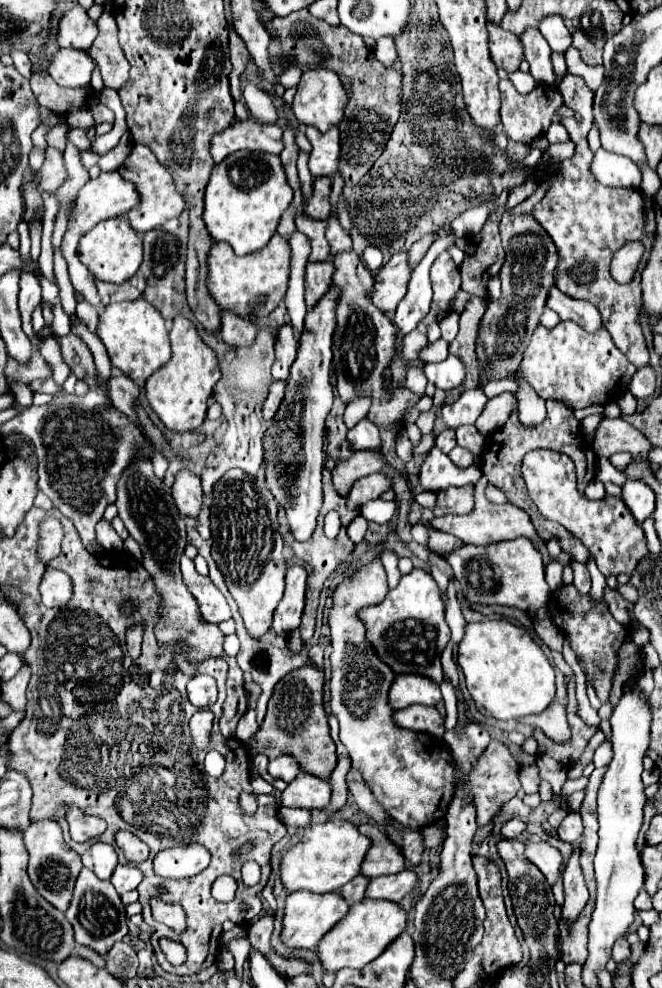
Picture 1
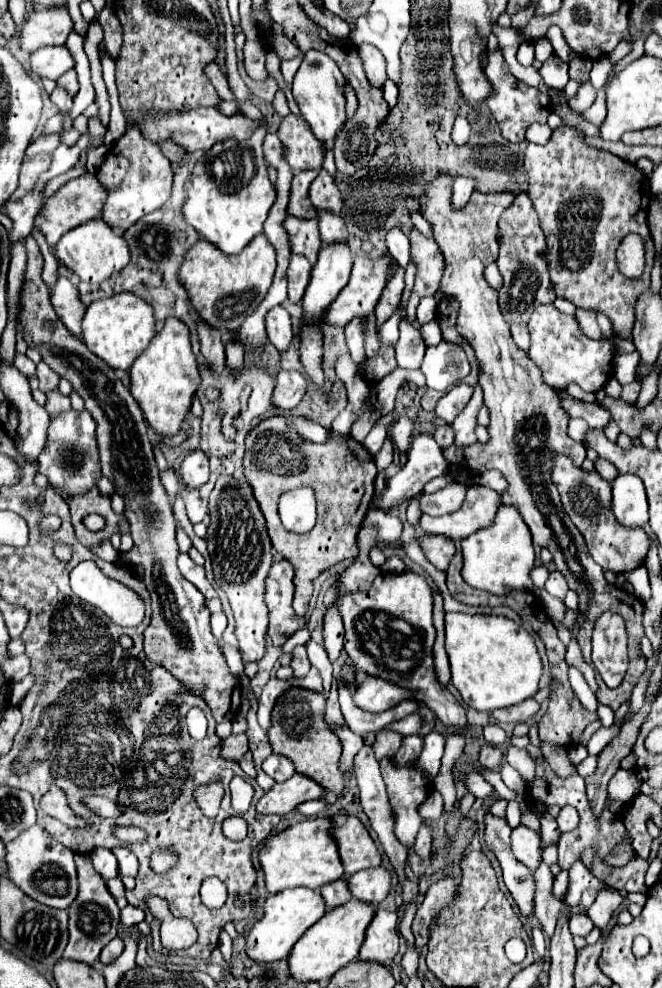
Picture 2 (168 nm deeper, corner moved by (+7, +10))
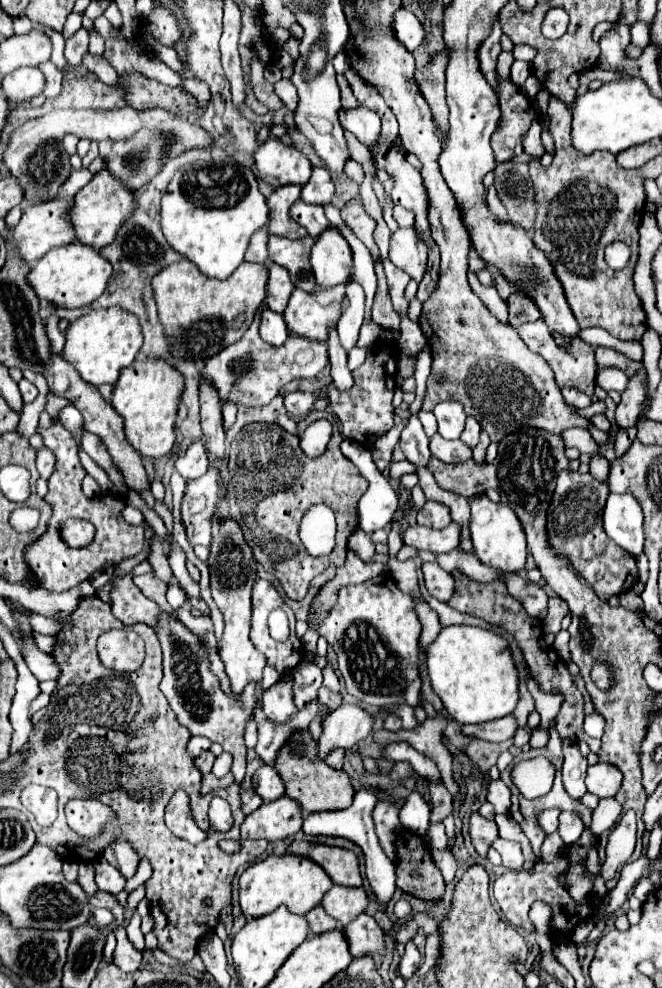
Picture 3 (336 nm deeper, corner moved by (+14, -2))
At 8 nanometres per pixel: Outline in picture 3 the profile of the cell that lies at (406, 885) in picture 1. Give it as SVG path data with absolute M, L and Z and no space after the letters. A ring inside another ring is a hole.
M332 886L322 898L324 912L342 926L352 922L352 918L356 918L358 914L362 914L366 906L368 906L368 896L364 888Z

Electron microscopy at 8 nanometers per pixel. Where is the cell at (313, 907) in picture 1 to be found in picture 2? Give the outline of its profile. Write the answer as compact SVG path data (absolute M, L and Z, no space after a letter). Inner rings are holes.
M289 888L277 894L271 894L265 900L265 914L263 918L251 928L247 936L247 954L255 962L271 964L275 960L287 958L291 954L293 944L311 928L319 918L325 914L325 902L317 890L311 888Z

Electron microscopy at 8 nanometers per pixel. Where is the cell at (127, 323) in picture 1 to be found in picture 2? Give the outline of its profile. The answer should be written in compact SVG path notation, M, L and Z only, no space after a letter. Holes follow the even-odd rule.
M121 292L91 302L83 318L83 342L93 354L103 358L115 370L129 370L139 354L149 348L155 334L157 330L151 304L131 292Z

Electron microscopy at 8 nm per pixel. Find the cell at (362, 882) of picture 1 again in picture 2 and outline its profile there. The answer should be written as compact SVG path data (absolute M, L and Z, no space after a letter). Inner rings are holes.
M339 878L339 880L335 880L335 882L329 882L329 884L321 886L321 896L325 898L327 908L341 906L341 904L345 904L347 900L351 900L351 898L353 898L345 878Z

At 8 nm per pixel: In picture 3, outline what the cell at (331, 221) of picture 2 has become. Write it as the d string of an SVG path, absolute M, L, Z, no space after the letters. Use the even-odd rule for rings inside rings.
M296 200L290 208L290 216L308 230L308 234L312 238L318 238L322 230L328 228L328 218L324 216L324 210L322 206L316 206L316 204L306 204L304 200Z

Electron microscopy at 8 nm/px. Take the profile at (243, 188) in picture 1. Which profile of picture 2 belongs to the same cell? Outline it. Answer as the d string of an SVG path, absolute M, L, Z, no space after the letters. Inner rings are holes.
M259 128L243 142L223 140L201 156L191 172L183 216L205 240L225 254L239 254L259 232L263 232L263 222L275 202L275 186L269 182L263 158L265 134L267 130Z

